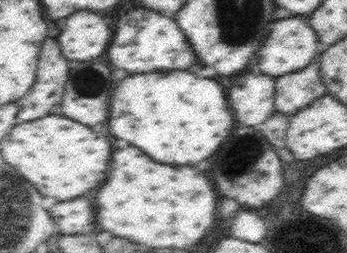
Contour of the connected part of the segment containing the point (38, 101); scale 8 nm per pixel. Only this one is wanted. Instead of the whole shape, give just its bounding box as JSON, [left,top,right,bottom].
[19,38,69,124]

